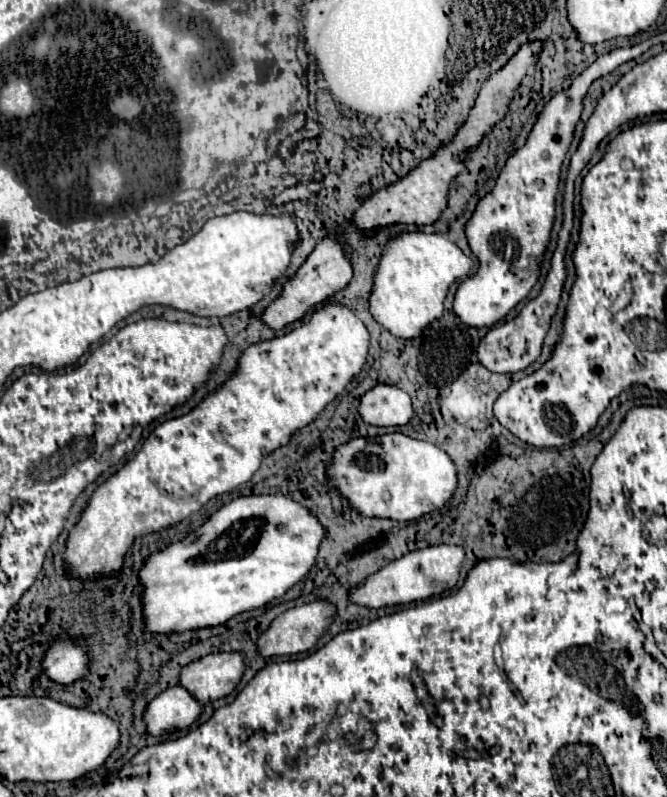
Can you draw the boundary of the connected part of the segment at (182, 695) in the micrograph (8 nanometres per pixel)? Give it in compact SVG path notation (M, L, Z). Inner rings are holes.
M173 686L155 696L145 712L143 722L149 736L169 734L175 730L189 728L201 714L203 704L197 702L187 690L181 686Z

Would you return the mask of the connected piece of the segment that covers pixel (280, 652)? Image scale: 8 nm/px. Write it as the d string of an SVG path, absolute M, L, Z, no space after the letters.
M317 600L311 604L289 608L283 614L279 614L269 624L269 628L257 638L257 650L265 658L269 658L269 656L291 656L291 654L307 652L311 646L315 646L319 636L327 630L333 616L335 616L335 606L331 602L325 602L325 600Z

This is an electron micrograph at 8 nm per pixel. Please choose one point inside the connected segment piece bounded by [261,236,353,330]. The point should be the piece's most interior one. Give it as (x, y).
(327, 270)

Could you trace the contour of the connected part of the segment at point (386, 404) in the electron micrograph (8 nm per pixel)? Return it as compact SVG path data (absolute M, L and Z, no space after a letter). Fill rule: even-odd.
M377 384L361 396L359 414L373 426L403 426L413 418L411 398L393 384Z

